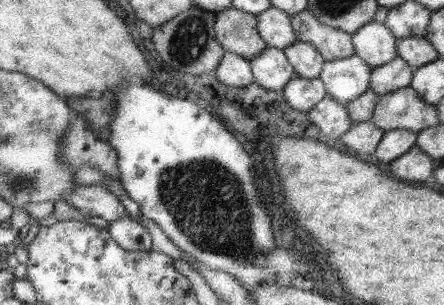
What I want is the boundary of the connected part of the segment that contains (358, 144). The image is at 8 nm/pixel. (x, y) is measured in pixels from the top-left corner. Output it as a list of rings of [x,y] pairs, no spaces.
[[[370,120],[363,123],[353,123],[339,141],[347,148],[357,150],[359,154],[365,154],[365,156],[372,158],[383,134],[382,130],[376,128]]]

